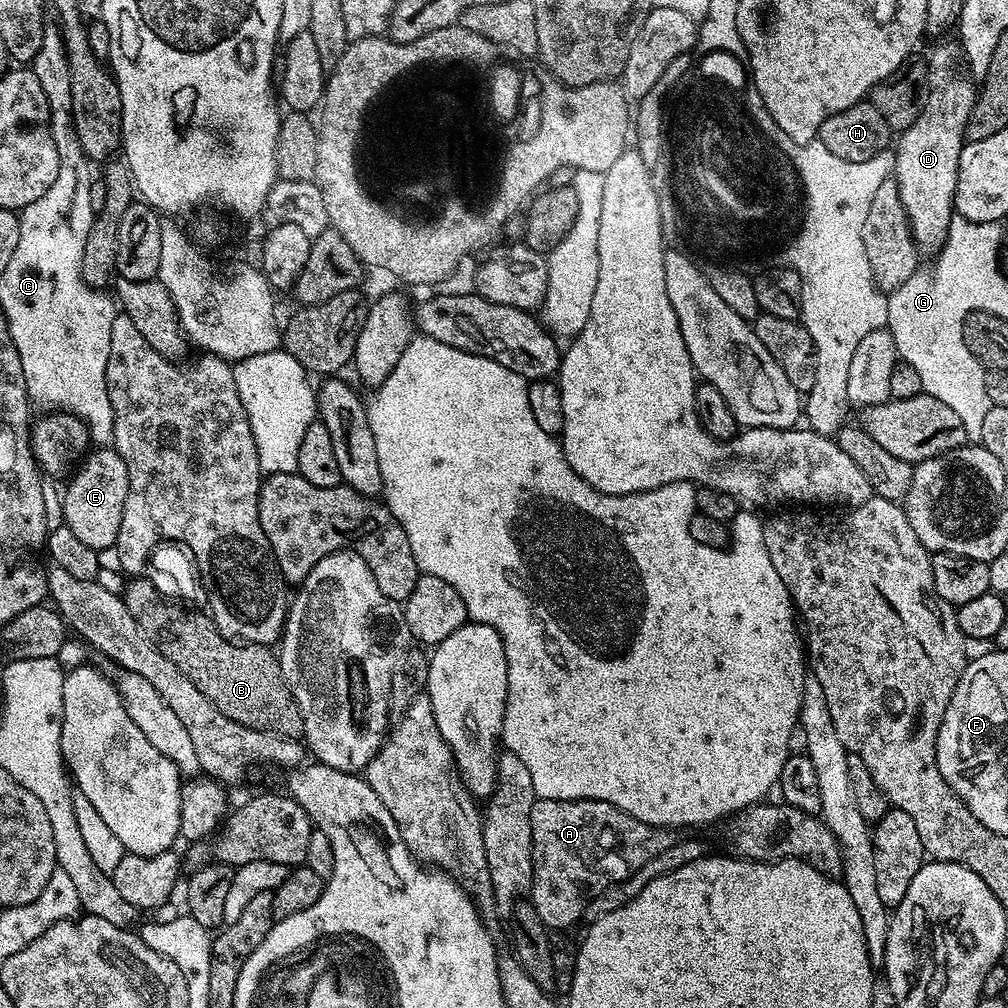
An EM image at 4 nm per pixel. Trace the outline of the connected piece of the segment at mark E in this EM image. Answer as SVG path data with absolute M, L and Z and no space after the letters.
M97 447L81 461L71 480L62 508L66 527L91 549L99 552L111 549L121 529L122 510L129 492L129 470L125 460L113 447Z

